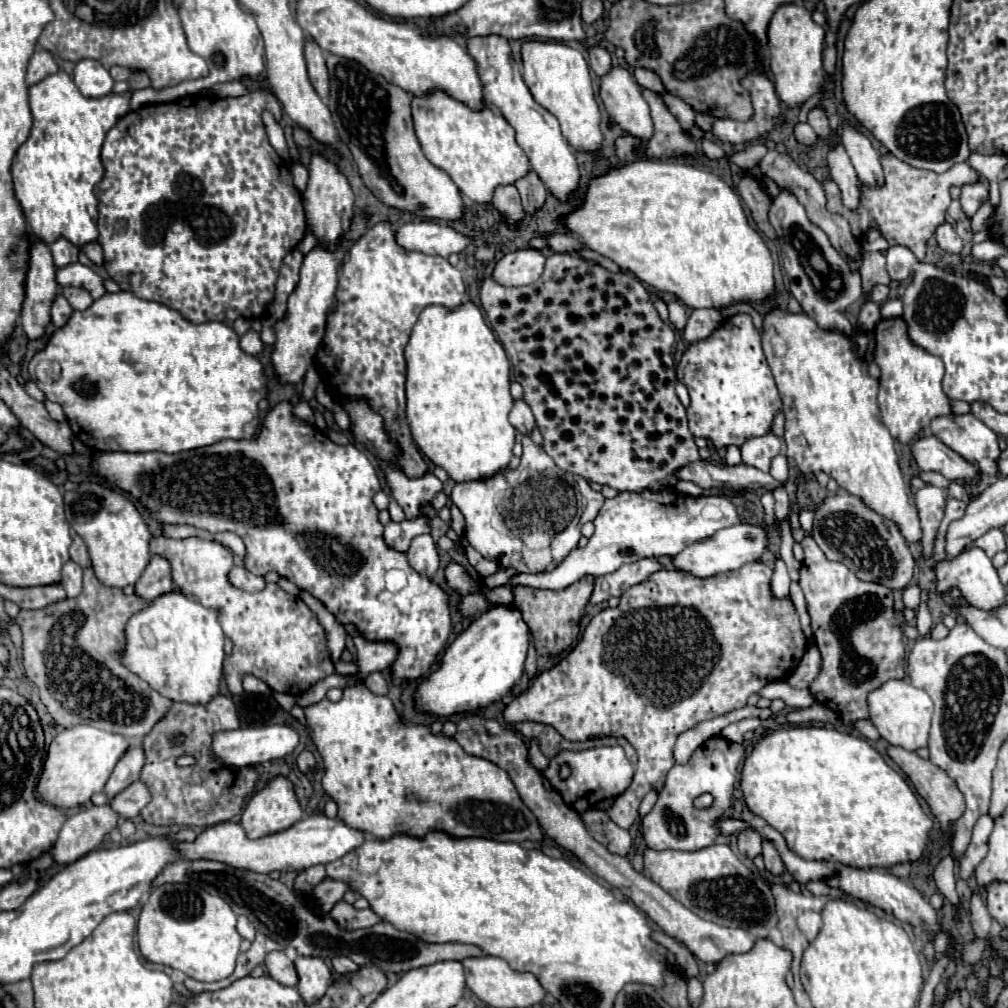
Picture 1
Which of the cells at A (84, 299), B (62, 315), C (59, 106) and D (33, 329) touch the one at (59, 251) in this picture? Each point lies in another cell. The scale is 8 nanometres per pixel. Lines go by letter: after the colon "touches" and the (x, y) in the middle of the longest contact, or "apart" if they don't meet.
A: apart
B: apart
C: touches (66, 239)
D: touches (52, 257)

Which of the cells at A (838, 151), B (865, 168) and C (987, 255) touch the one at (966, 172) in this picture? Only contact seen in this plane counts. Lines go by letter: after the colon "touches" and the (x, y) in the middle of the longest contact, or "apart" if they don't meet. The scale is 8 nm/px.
A: touches (840, 196)
B: touches (883, 173)
C: apart

